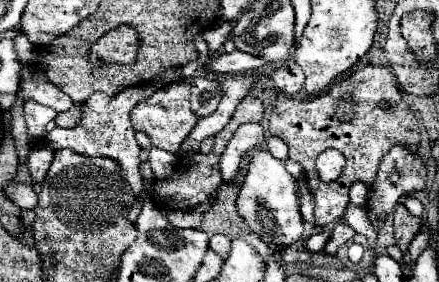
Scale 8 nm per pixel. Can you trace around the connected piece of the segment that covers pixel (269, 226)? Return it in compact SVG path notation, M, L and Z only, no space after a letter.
M258 151L252 155L248 165L248 175L238 193L238 211L246 221L248 231L258 233L266 243L276 243L288 247L298 241L304 233L304 221L300 215L300 197L298 197L296 179L284 169L284 161L270 155L270 151Z

